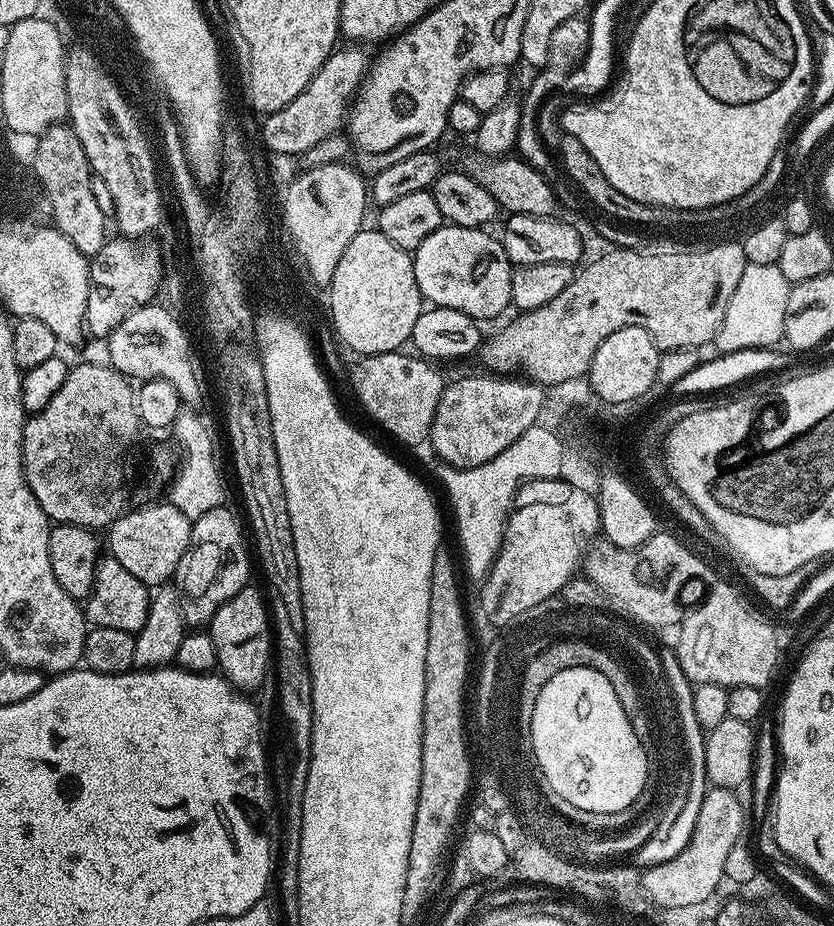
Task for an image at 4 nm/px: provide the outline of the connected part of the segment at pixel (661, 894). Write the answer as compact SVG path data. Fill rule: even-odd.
M709 787L687 846L674 858L647 867L641 873L641 889L660 906L659 909L707 903L718 886L723 884L728 854L741 841L746 830L746 808L745 805L743 808L737 796L739 795L729 788Z

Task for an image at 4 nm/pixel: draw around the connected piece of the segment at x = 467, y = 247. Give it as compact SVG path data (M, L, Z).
M445 223L434 234L426 234L412 252L414 278L418 278L421 297L438 308L462 310L462 314L477 322L509 311L510 278L513 263L508 259L503 243L483 228L463 228Z

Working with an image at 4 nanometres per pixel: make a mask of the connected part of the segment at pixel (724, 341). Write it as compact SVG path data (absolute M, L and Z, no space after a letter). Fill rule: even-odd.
M745 263L742 278L730 294L722 322L714 341L717 353L746 350L747 348L771 349L785 339L784 317L788 315L788 290L790 282L780 273L779 263Z

